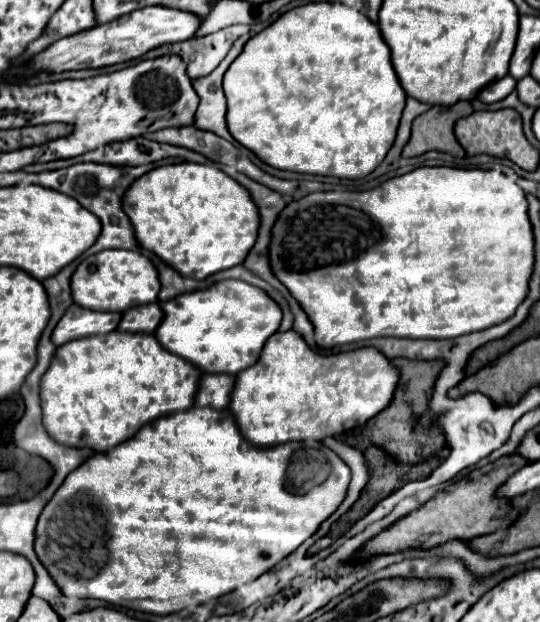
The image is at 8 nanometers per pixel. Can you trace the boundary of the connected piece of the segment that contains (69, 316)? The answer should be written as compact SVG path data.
M72 304L56 324L52 340L56 346L62 346L70 340L78 340L94 334L108 334L118 328L120 320L122 320L120 312L98 312Z

